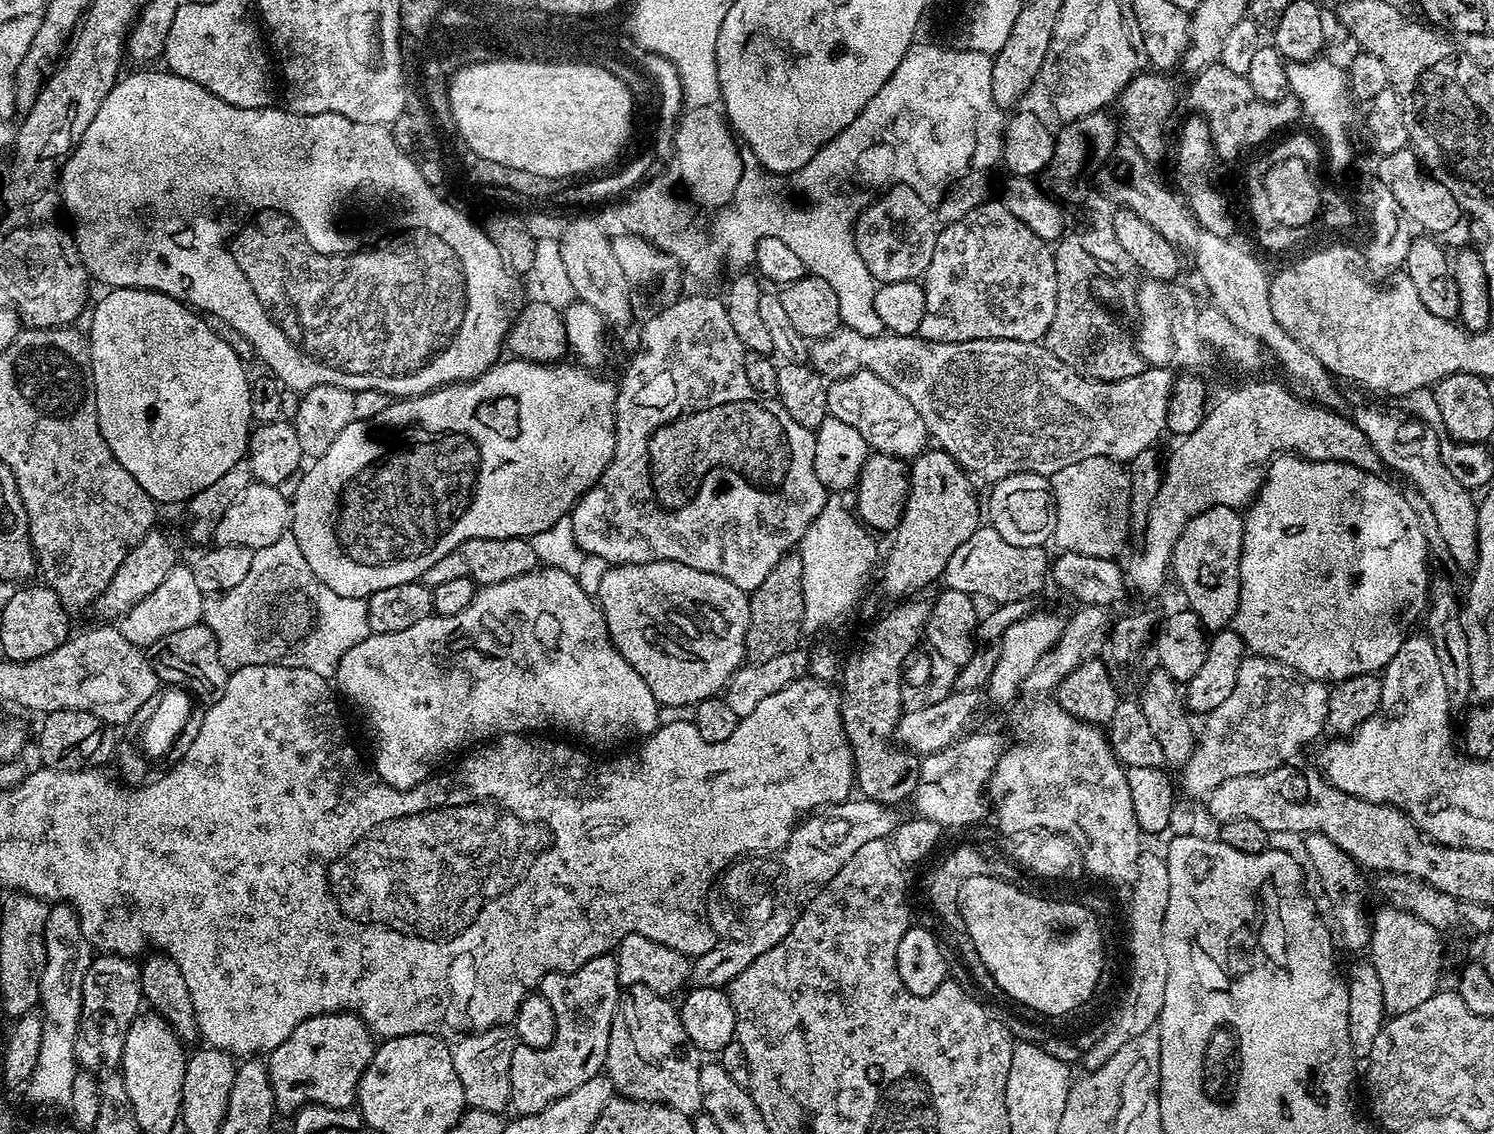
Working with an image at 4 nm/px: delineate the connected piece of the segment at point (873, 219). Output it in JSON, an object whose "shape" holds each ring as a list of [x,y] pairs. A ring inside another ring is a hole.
{"shape":[[[897,184],[885,191],[874,200],[859,216],[856,217],[856,245],[858,254],[862,254],[862,262],[880,284],[890,282],[906,282],[907,280],[920,280],[924,271],[930,266],[936,249],[936,234],[938,220],[934,215],[934,208],[929,201],[924,200],[916,193],[915,188],[908,188],[904,184]]]}

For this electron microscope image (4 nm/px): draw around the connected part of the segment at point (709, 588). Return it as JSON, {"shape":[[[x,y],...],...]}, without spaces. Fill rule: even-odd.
{"shape":[[[655,560],[645,564],[618,564],[603,570],[598,603],[610,638],[622,658],[650,686],[650,694],[654,694],[657,704],[665,709],[684,708],[723,693],[729,678],[746,660],[744,643],[750,610],[745,592],[718,574],[694,570],[694,566],[682,566],[682,562]]]}

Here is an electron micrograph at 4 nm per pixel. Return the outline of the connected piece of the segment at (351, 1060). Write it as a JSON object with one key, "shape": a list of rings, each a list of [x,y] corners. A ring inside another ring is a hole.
{"shape":[[[327,1012],[321,1016],[306,1018],[292,1031],[290,1038],[282,1042],[282,1046],[267,1053],[266,1063],[276,1103],[275,1111],[295,1114],[301,1108],[307,1108],[309,1104],[321,1104],[327,1108],[353,1107],[356,1104],[356,1091],[360,1079],[366,1066],[370,1066],[370,1058],[375,1054],[377,1047],[372,1031],[365,1026],[360,1016],[355,1016],[352,1012]]]}

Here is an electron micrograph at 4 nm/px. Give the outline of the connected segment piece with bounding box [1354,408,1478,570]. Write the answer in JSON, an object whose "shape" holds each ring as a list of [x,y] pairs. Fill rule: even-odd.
{"shape":[[[1380,408],[1358,409],[1354,422],[1380,455],[1381,465],[1385,469],[1393,468],[1401,472],[1424,495],[1425,502],[1432,504],[1434,511],[1440,512],[1444,504],[1448,504],[1448,512],[1435,513],[1438,534],[1442,534],[1442,542],[1446,542],[1446,550],[1450,550],[1453,565],[1457,564],[1465,570],[1475,568],[1478,562],[1478,505],[1471,500],[1471,491],[1462,487],[1451,476],[1450,470],[1446,470],[1444,452],[1435,430],[1427,428],[1420,420],[1403,420]]]}

